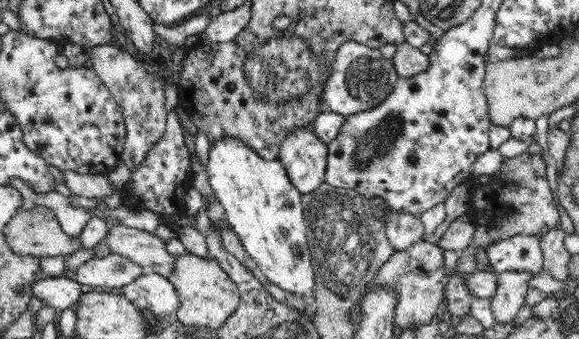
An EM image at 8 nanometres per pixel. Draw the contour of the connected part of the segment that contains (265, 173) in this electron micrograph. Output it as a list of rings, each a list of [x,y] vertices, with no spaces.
[[[223,135],[210,143],[205,166],[229,226],[257,262],[258,273],[285,291],[311,298],[315,270],[306,236],[303,195],[293,186],[279,159],[267,160],[240,139]]]

